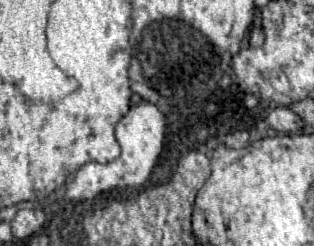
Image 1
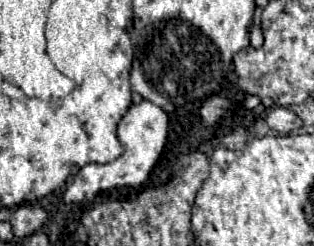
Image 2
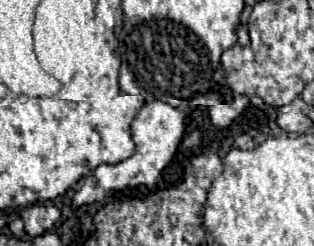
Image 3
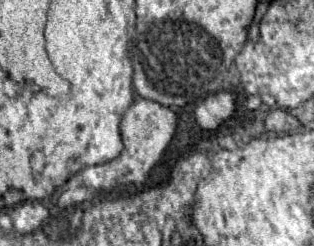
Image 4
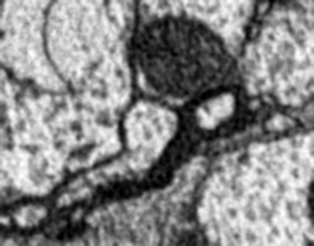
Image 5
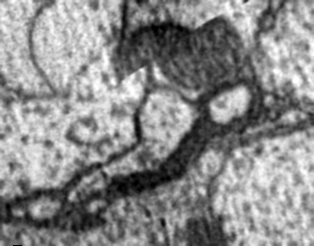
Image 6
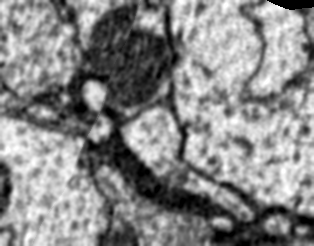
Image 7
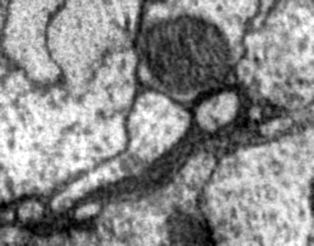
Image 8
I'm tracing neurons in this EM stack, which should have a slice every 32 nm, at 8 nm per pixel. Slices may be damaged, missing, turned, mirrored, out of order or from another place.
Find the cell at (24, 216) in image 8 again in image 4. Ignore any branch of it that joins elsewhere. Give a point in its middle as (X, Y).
(26, 218)

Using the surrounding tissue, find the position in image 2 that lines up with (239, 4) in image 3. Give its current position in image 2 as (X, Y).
(251, 4)

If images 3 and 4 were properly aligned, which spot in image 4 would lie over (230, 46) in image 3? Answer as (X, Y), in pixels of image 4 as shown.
(242, 46)

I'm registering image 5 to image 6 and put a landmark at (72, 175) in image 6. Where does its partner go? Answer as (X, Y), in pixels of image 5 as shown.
(58, 182)

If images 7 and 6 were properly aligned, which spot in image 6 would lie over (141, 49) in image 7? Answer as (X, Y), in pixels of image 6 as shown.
(152, 44)

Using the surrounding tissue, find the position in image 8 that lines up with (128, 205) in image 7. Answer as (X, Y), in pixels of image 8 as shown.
(179, 193)

